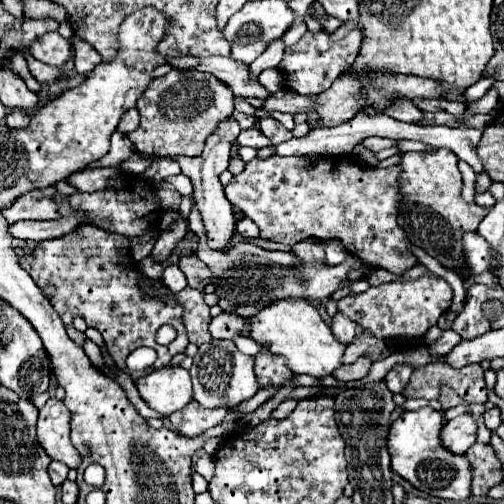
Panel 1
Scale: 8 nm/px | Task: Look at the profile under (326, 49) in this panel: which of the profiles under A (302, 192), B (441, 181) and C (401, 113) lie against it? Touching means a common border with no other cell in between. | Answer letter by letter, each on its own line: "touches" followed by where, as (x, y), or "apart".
A: apart
B: apart
C: apart

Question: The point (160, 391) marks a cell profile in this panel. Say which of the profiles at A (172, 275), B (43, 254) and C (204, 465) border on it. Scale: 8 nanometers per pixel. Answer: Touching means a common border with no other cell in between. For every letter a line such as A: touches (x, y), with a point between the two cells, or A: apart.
A: apart
B: touches (150, 371)
C: apart

